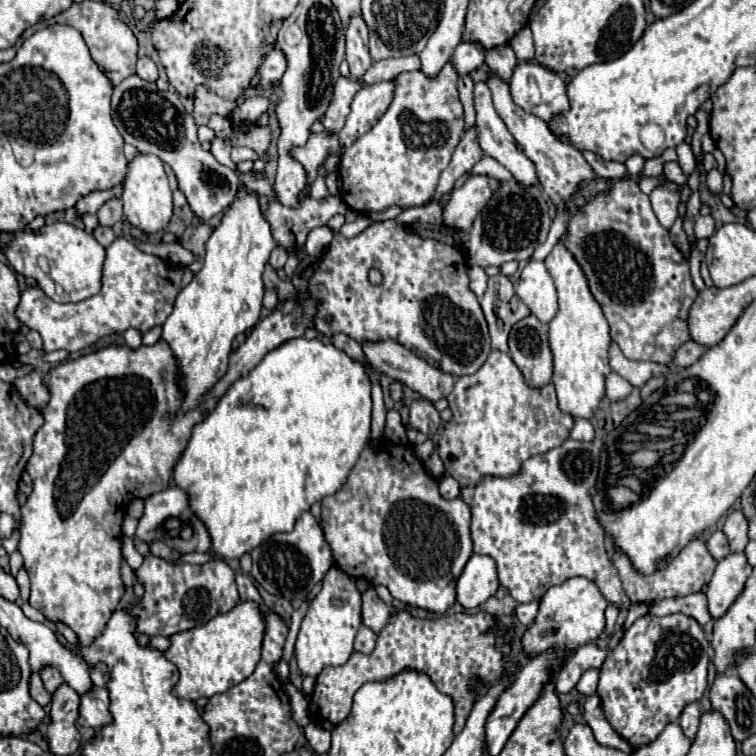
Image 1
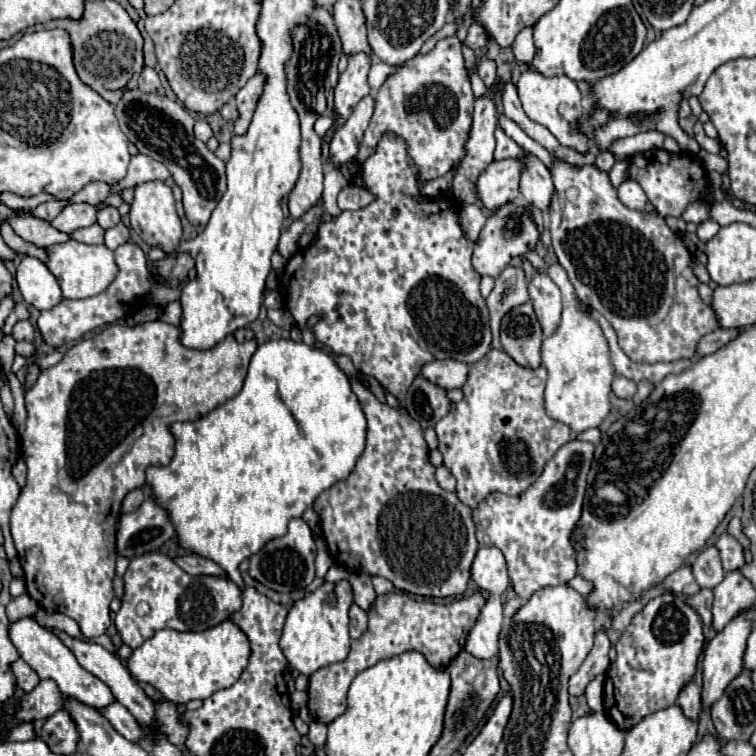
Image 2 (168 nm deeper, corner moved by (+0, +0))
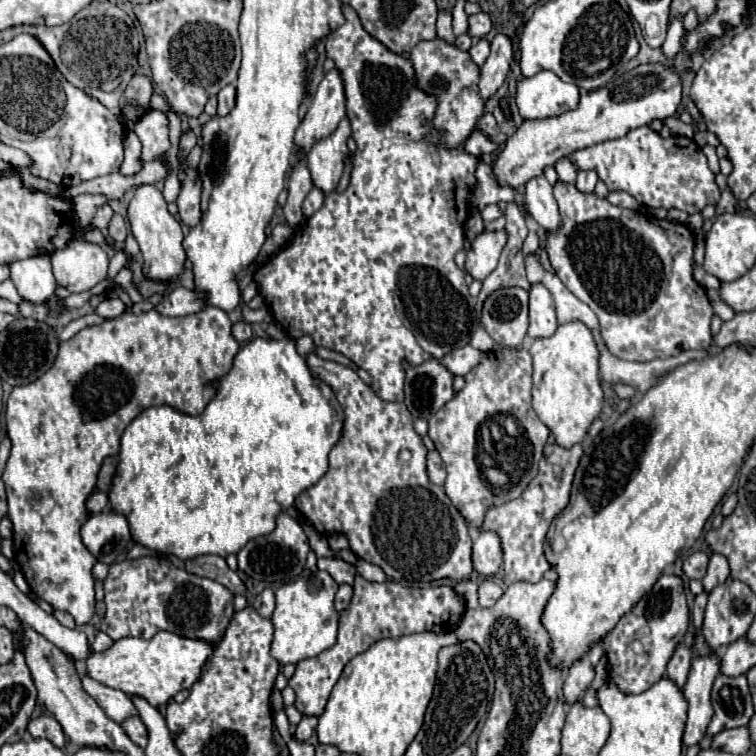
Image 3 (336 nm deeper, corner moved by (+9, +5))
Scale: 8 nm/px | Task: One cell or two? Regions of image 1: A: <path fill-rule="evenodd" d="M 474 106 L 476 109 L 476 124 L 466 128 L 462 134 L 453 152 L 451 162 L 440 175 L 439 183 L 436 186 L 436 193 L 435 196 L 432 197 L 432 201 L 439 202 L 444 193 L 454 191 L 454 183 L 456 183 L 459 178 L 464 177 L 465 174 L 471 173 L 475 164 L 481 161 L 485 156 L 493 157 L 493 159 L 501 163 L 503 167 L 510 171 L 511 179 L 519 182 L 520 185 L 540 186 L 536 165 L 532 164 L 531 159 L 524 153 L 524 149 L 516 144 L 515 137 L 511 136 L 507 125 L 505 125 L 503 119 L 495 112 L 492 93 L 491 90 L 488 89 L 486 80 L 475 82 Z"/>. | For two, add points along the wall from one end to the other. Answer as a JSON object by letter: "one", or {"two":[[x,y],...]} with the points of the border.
{"A":{"two":[[476,124],[475,131],[477,133],[478,145],[486,155]]}}

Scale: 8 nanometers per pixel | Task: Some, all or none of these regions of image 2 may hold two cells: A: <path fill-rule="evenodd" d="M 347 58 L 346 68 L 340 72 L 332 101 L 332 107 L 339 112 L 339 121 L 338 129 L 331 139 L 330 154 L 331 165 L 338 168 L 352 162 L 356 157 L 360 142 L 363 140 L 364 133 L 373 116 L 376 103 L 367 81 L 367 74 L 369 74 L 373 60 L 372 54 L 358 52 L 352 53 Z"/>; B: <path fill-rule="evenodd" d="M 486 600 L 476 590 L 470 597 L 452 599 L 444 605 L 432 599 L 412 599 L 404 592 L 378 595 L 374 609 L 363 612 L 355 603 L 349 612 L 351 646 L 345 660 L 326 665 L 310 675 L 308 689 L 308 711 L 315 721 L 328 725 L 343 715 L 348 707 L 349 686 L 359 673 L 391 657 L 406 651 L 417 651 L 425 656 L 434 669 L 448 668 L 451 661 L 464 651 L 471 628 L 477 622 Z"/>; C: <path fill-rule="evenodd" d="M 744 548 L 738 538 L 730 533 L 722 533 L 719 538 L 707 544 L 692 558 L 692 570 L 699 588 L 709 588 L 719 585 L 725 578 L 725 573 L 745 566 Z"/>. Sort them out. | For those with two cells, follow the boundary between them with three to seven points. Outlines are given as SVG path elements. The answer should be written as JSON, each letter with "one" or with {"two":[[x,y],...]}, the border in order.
{"A":{"two":[[371,94],[367,94],[352,109],[342,124],[338,126]]},"B":{"two":[[368,612],[366,630],[360,637],[351,640]]},"C":{"two":[[712,543],[716,546],[722,567],[726,571]]}}

